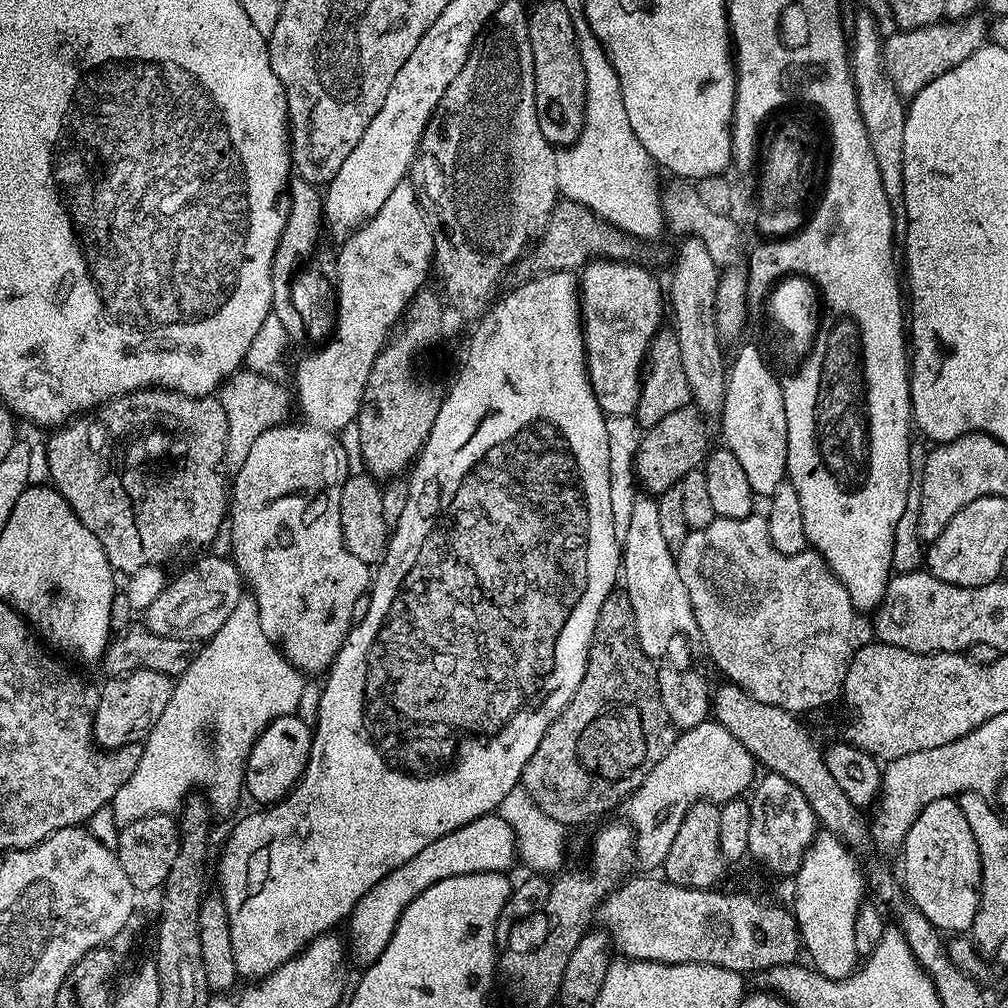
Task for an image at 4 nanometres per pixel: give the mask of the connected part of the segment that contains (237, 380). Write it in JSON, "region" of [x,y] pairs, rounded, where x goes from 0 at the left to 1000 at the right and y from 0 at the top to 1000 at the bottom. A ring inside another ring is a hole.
{"region":[[[242,365],[227,373],[219,382],[216,396],[224,409],[225,437],[222,453],[227,463],[238,463],[258,431],[285,418],[285,411],[288,403],[290,404],[290,393],[287,386],[285,389],[280,382],[274,380],[278,379]]]}

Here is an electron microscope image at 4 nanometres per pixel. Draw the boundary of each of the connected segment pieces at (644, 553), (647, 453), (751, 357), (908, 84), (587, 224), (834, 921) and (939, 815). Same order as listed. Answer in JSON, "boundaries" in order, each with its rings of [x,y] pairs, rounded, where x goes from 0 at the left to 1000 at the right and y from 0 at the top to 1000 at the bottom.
{"boundaries":[[[[632,491],[625,509],[625,523],[617,537],[617,568],[625,601],[629,601],[629,617],[633,637],[644,653],[652,653],[663,643],[666,631],[680,631],[688,637],[694,635],[692,617],[685,601],[685,589],[673,569],[668,545],[661,542],[661,534],[653,519],[653,502],[646,491]]],[[[684,403],[661,411],[653,423],[636,432],[631,447],[631,474],[640,489],[654,490],[662,484],[670,484],[682,468],[697,461],[704,447],[702,425],[698,420],[700,417],[695,409],[689,403]]],[[[743,339],[738,341],[730,349],[730,354],[725,354],[724,364],[721,366],[722,382],[718,388],[718,408],[716,410],[716,418],[718,417],[718,437],[717,439],[728,450],[728,454],[732,454],[732,459],[736,461],[736,467],[740,469],[740,474],[744,478],[747,489],[751,493],[765,494],[768,490],[768,482],[779,479],[780,469],[782,466],[782,424],[780,423],[780,403],[778,402],[778,392],[774,386],[774,373],[764,364],[757,348],[749,340]]],[[[965,14],[956,20],[942,20],[918,28],[889,30],[886,33],[886,36],[878,35],[875,40],[877,68],[894,95],[904,97],[910,95],[923,81],[927,81],[927,77],[950,65],[950,62],[958,62],[962,54],[977,47],[982,36],[982,24],[972,14]]],[[[557,197],[550,205],[544,217],[544,223],[538,233],[525,245],[523,251],[516,255],[506,267],[509,283],[521,282],[533,272],[542,270],[570,271],[578,267],[584,258],[618,258],[627,260],[632,257],[632,239],[622,234],[617,228],[594,218],[581,204],[570,202],[568,198]]],[[[820,823],[814,824],[798,844],[794,862],[788,870],[788,908],[794,936],[800,948],[802,944],[806,951],[805,959],[821,972],[838,972],[851,959],[847,942],[847,911],[851,911],[853,898],[859,893],[859,865],[845,849],[848,849],[846,842],[832,829],[826,829]]],[[[936,790],[918,798],[899,827],[895,877],[904,900],[911,902],[937,927],[961,924],[972,898],[972,844],[970,835],[947,793]]]]}

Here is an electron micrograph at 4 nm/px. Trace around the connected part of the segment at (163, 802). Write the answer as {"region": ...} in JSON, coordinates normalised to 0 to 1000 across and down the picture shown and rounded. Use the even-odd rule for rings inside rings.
{"region":[[[249,589],[238,591],[236,601],[232,601],[228,613],[224,613],[224,621],[220,621],[216,629],[204,636],[195,646],[192,657],[188,657],[186,665],[172,678],[169,696],[165,704],[161,704],[161,712],[142,735],[141,753],[136,763],[121,779],[121,784],[113,788],[109,800],[93,804],[85,815],[87,825],[93,827],[97,835],[114,843],[122,818],[158,806],[174,807],[193,783],[190,782],[193,778],[199,778],[202,782],[218,782],[218,802],[222,806],[228,805],[237,796],[238,786],[240,790],[242,761],[252,736],[262,727],[264,720],[271,718],[277,710],[289,710],[297,703],[294,701],[302,690],[302,675],[303,668],[290,660],[281,647],[268,637],[268,633],[264,633],[254,592]],[[206,714],[218,714],[218,734],[211,738],[202,731]]]}

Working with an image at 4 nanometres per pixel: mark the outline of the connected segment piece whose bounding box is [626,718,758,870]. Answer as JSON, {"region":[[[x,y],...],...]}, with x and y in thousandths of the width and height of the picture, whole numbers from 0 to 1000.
{"region":[[[703,712],[692,720],[678,723],[669,740],[665,740],[661,752],[654,754],[622,791],[621,813],[629,826],[630,852],[635,852],[643,860],[640,862],[654,862],[665,843],[669,827],[673,827],[673,819],[677,819],[683,801],[693,794],[715,799],[737,791],[747,781],[750,765],[752,759],[740,740],[736,740],[736,736],[732,736],[732,732],[728,732],[728,728],[710,713]]]}

